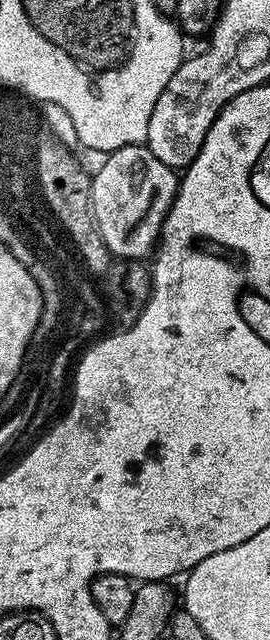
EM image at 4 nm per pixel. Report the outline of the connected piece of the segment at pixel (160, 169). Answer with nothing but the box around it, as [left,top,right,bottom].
[91,144,179,262]

